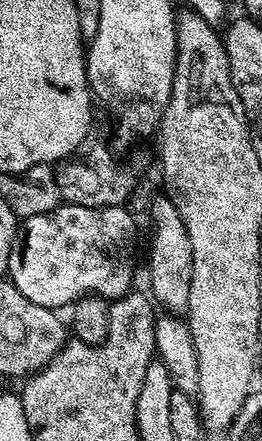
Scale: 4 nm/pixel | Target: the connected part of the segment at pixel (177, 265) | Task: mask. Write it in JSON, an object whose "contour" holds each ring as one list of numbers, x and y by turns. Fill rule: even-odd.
{"contour":[[166,196,152,200,151,218,151,251,147,254,147,278,151,281,150,297,160,307,163,305,163,310,168,315,186,315,189,308,189,284,193,284,193,244,189,244,189,232,177,208]]}

